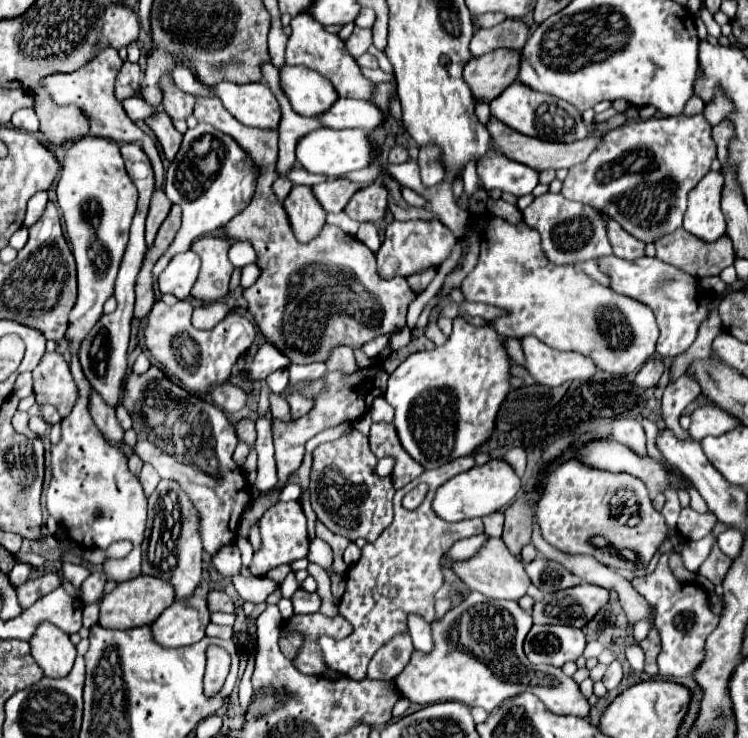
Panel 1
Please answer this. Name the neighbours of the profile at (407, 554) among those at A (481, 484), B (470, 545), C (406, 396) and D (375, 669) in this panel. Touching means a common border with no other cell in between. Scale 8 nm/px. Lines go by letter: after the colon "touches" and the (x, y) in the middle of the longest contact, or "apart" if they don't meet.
A: touches (434, 494)
B: touches (464, 538)
C: touches (449, 461)
D: touches (379, 648)

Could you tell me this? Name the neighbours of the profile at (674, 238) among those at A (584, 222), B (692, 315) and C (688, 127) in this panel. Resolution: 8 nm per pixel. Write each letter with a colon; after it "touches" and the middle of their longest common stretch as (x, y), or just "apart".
A: apart
B: touches (677, 267)
C: touches (668, 234)

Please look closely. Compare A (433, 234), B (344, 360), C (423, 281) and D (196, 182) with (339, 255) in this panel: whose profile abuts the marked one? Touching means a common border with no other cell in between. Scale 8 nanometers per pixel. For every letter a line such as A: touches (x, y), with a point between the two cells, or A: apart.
A: touches (380, 276)
B: touches (338, 346)
C: touches (410, 286)
D: touches (248, 159)

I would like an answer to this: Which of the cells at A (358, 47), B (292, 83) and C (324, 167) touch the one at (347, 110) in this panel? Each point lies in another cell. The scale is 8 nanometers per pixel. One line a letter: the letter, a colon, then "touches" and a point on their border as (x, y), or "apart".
A: apart
B: touches (327, 109)
C: touches (344, 128)

